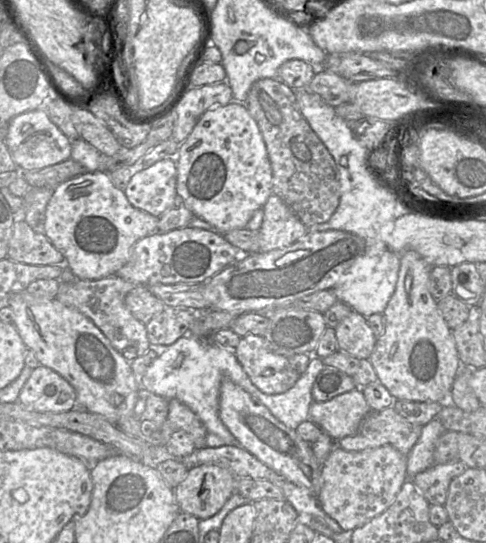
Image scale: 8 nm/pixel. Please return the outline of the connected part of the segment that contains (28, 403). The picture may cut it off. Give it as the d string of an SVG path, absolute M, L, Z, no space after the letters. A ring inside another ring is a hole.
M40 365L24 384L18 402L27 410L40 413L67 412L77 406L72 385L57 372Z

